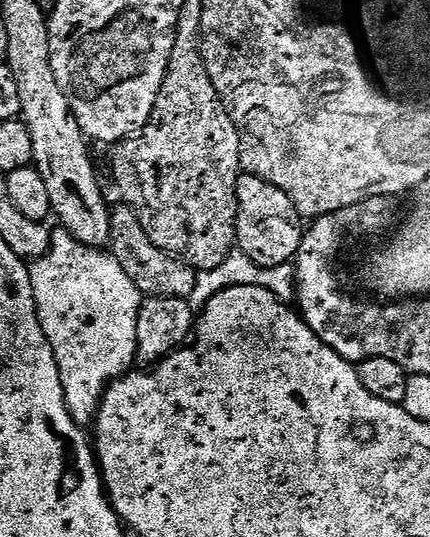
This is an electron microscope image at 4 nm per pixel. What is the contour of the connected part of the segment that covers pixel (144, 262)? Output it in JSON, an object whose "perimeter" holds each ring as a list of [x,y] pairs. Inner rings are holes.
{"perimeter":[[[118,203],[118,208],[114,207],[110,211],[110,238],[108,247],[113,253],[113,257],[119,262],[119,266],[123,266],[123,270],[127,270],[127,278],[131,278],[131,282],[135,282],[135,286],[141,291],[142,297],[162,296],[163,298],[179,298],[180,300],[188,300],[192,291],[195,290],[197,272],[184,260],[172,256],[169,252],[164,252],[159,246],[155,246],[147,238],[147,234],[143,230],[143,226],[139,222],[139,218],[133,213],[132,208],[128,204]]]}

